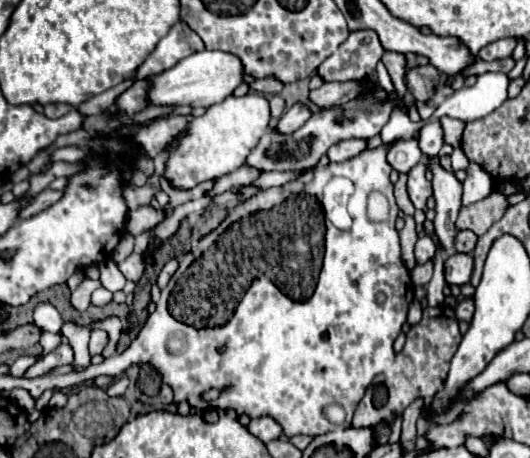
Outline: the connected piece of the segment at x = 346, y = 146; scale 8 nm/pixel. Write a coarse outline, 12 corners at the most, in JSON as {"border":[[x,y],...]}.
{"border":[[346,139],[328,149],[330,161],[346,161],[366,149],[366,139]]}

